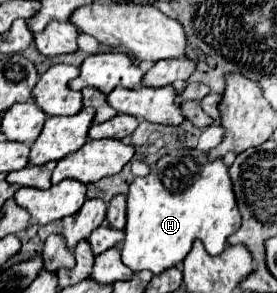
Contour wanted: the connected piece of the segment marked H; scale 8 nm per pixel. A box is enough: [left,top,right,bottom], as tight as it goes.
[122,151,240,275]

